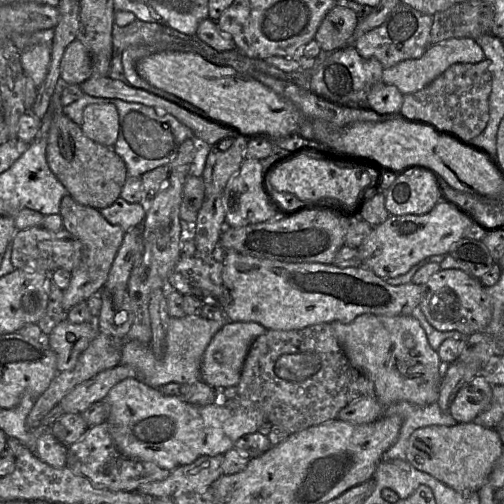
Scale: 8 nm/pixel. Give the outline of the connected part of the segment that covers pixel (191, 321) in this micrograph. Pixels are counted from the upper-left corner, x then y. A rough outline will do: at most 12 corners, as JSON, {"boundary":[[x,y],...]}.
{"boundary":[[170,317],[165,347],[125,340],[120,364],[153,388],[200,379],[205,349],[229,321]]}

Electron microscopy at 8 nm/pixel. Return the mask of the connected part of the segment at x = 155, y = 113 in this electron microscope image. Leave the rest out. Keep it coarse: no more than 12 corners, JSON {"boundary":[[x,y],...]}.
{"boundary":[[84,94],[63,113],[114,105],[112,150],[129,176],[169,164],[193,132],[164,110]]}

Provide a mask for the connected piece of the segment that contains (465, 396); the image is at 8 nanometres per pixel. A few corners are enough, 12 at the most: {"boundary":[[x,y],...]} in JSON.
{"boundary":[[477,375],[458,391],[448,412],[473,422],[490,406],[492,385]]}

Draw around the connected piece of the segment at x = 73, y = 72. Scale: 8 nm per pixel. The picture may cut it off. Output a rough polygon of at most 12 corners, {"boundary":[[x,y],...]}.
{"boundary":[[78,40],[64,52],[60,78],[80,86],[92,75],[89,51]]}

